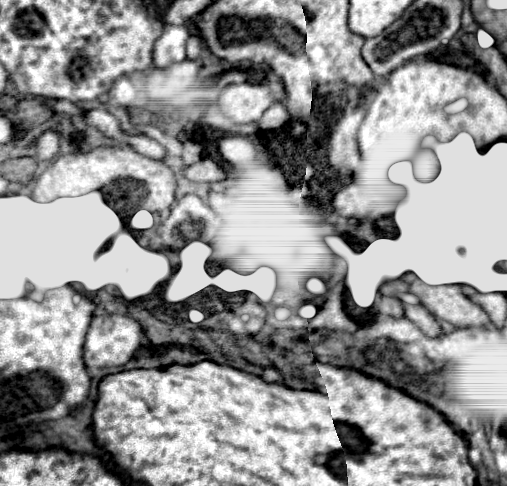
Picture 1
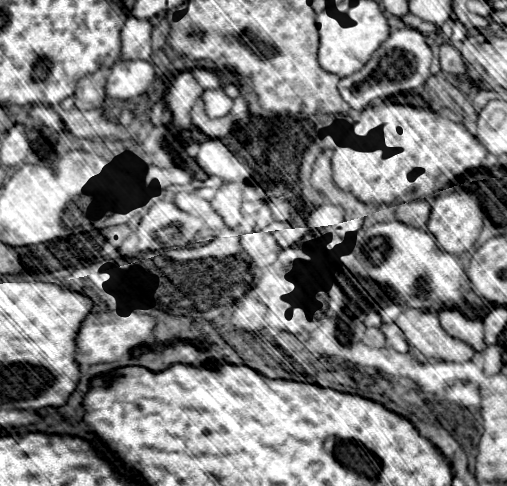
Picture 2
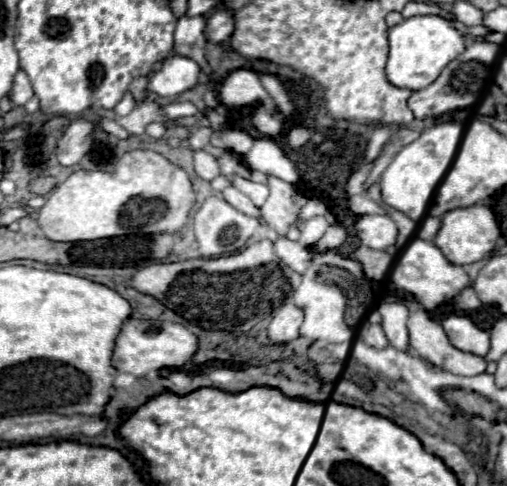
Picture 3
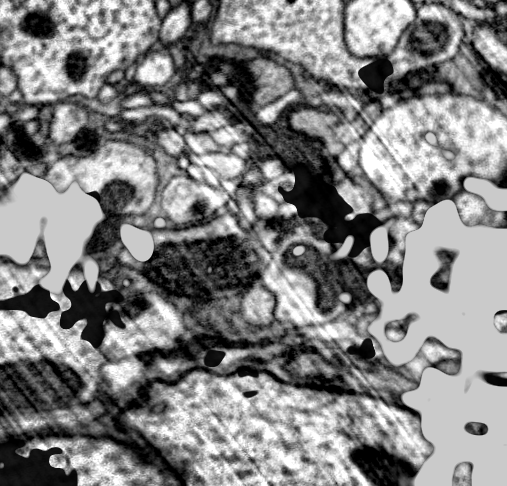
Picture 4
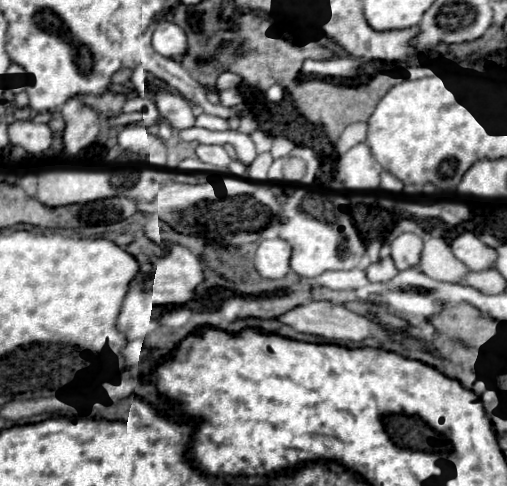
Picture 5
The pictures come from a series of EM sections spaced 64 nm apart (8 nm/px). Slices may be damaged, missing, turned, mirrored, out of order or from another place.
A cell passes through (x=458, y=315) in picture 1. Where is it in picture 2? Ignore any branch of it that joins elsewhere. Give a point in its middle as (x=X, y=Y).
(x=423, y=331)

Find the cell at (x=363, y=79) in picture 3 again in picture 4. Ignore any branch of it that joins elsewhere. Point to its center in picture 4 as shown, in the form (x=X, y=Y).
(x=304, y=19)

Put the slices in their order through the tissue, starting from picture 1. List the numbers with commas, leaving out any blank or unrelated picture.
1, 2, 3, 4, 5

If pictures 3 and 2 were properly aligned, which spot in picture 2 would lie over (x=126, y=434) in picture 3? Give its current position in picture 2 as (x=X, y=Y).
(x=101, y=422)

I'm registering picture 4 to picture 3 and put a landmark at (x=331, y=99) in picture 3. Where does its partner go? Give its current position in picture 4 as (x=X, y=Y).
(x=297, y=76)

